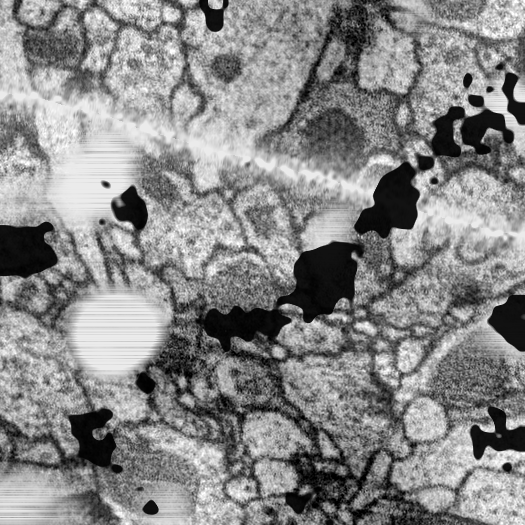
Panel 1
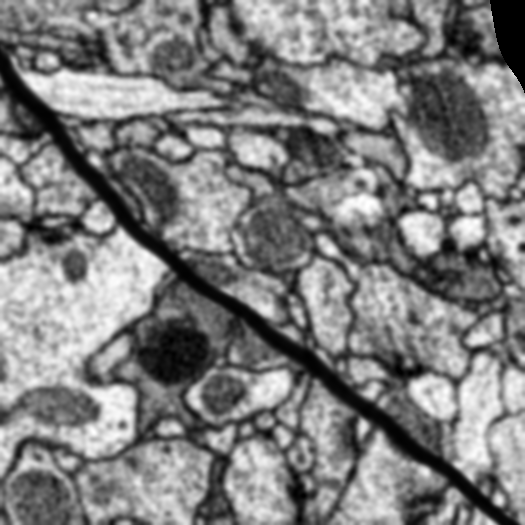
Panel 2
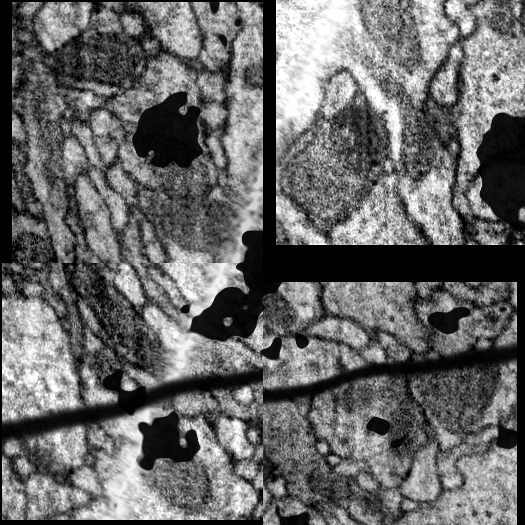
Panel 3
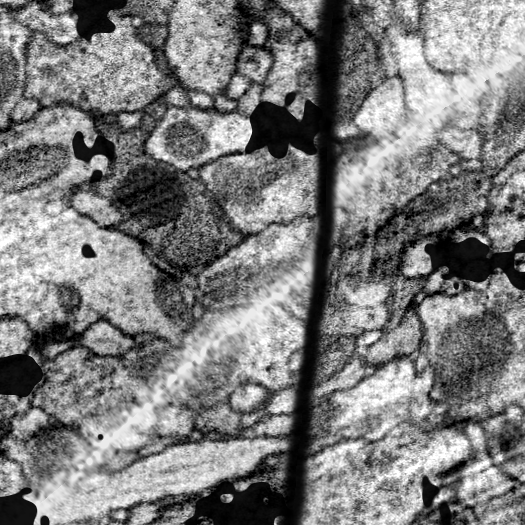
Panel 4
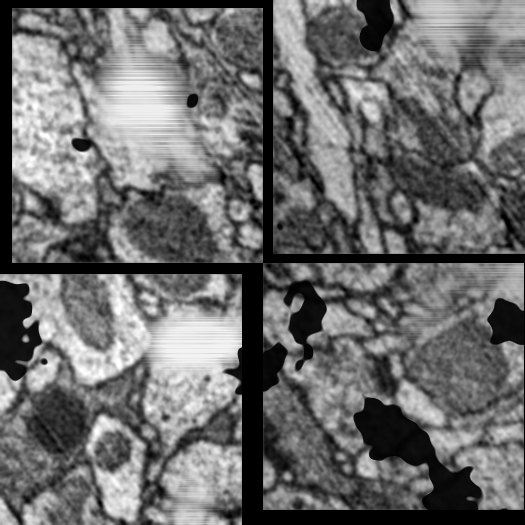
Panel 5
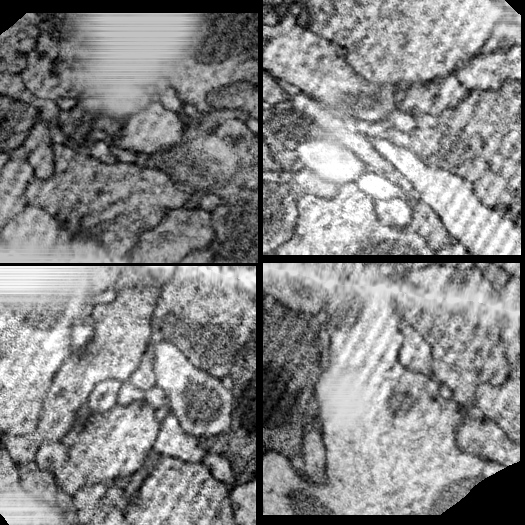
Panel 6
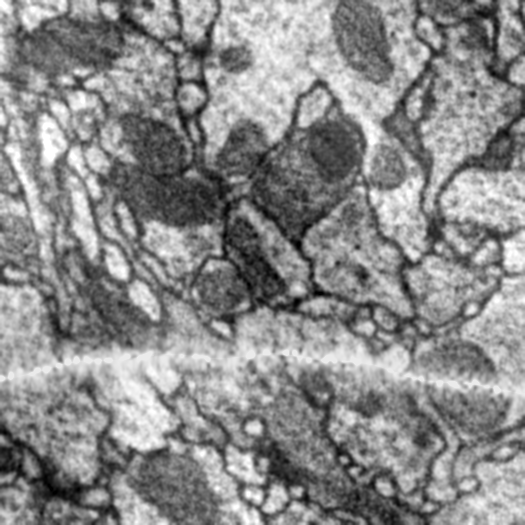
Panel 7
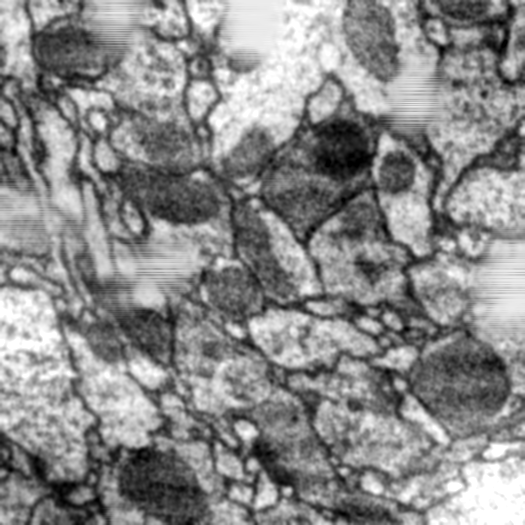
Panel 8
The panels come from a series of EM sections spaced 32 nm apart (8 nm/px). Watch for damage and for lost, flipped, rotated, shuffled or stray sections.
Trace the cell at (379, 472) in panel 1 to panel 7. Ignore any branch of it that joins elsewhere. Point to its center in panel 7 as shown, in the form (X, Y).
(382, 484)

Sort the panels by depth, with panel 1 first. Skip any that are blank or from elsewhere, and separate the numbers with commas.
1, 6, 2, 4, 5, 8, 7, 3

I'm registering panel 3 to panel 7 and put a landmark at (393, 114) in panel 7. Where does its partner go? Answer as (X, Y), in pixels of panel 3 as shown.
(420, 98)

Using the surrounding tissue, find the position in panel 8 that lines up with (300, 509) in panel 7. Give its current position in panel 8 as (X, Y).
(290, 509)

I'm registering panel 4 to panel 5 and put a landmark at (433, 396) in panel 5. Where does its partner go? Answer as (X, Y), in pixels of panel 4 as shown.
(370, 90)

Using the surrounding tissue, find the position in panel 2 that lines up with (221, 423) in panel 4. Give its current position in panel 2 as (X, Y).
(142, 133)

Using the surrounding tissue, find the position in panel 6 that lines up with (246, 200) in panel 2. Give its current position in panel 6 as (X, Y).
(301, 202)

